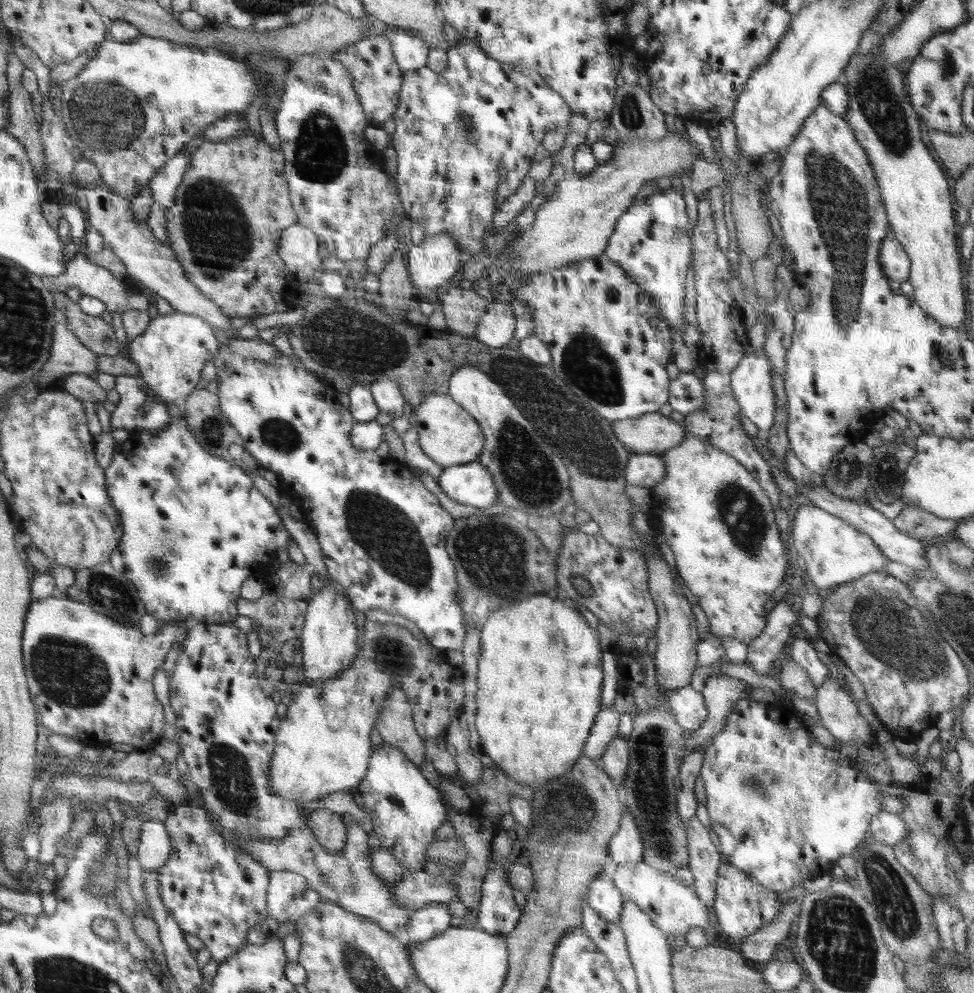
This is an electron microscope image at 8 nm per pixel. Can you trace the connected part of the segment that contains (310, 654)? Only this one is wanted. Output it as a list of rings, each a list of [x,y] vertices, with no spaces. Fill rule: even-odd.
[[[330,584],[324,585],[310,600],[300,637],[305,683],[336,678],[349,668],[356,656],[356,636],[359,635],[356,618],[344,597],[348,596],[338,586]]]

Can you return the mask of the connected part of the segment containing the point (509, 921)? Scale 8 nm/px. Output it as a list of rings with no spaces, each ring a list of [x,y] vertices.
[[[498,863],[490,866],[481,888],[481,902],[476,908],[478,920],[476,926],[478,928],[489,931],[490,934],[498,935],[500,938],[506,938],[507,934],[514,930],[522,911],[514,901],[512,889],[503,866]]]

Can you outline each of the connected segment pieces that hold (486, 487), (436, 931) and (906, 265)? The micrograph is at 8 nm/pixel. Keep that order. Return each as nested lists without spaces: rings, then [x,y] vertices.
[[[477,460],[444,467],[437,483],[440,490],[458,504],[486,508],[497,503],[499,497],[491,472]]]
[[[444,903],[430,904],[412,911],[411,920],[407,924],[407,942],[421,943],[444,933],[445,930],[451,927],[450,920],[452,920],[452,916],[453,914]]]
[[[886,237],[882,242],[882,270],[886,270],[886,276],[892,280],[902,283],[909,277],[912,263],[909,253],[902,244],[894,238]]]

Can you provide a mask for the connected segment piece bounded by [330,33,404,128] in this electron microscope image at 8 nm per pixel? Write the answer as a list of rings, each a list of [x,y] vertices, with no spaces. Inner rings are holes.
[[[385,33],[365,37],[330,55],[349,70],[358,99],[362,103],[362,110],[370,120],[371,126],[382,128],[386,121],[394,118],[401,105],[401,86],[404,84],[404,73],[394,60],[393,50]]]

